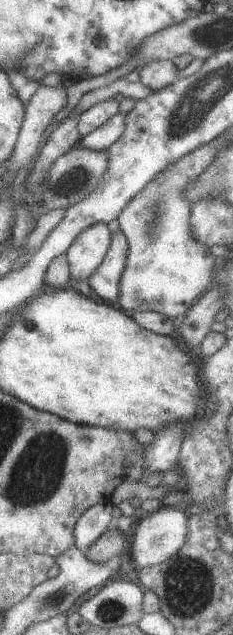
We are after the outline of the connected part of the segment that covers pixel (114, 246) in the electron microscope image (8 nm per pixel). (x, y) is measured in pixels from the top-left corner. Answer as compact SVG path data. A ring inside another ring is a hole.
M117 229L112 233L111 245L93 271L88 283L91 289L107 304L116 305L119 297L119 279L127 261L128 241L125 234Z

